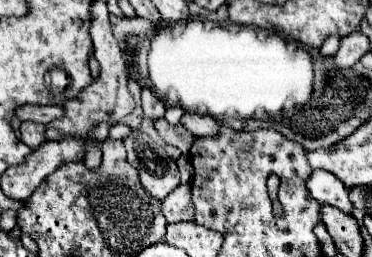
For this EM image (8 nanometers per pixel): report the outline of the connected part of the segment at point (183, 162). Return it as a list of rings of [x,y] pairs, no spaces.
[[[180,156],[180,158],[176,160],[176,164],[178,164],[178,170],[180,170],[180,176],[182,176],[182,182],[190,184],[190,182],[192,182],[192,178],[194,178],[194,170],[192,170],[192,164],[190,164],[190,158],[188,158],[188,156]]]

